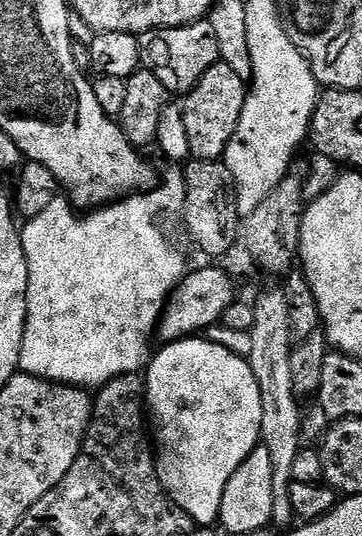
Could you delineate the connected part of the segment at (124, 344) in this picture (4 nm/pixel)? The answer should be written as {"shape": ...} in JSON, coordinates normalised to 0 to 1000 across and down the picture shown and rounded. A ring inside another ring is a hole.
{"shape":[[[492,334],[483,345],[470,338],[453,340],[448,347],[442,345],[403,358],[373,358],[362,366],[262,388],[257,394],[229,396],[224,401],[210,396],[204,384],[193,381],[180,366],[163,364],[152,368],[144,379],[133,379],[127,392],[110,394],[110,401],[80,407],[58,422],[55,440],[66,461],[66,483],[77,491],[72,608],[66,610],[66,632],[61,634],[55,670],[50,672],[50,685],[58,694],[108,703],[124,711],[146,711],[155,718],[199,718],[249,729],[262,722],[293,718],[309,707],[320,707],[345,696],[378,696],[406,679],[420,659],[414,629],[420,636],[436,612],[436,597],[448,591],[448,575],[459,571],[459,558],[481,545],[481,537],[500,528],[503,519],[519,507],[519,496],[514,496],[511,483],[503,481],[500,468],[470,451],[467,438],[448,429],[445,420],[448,396],[481,397],[489,390],[494,396],[511,384],[514,340]]]}

